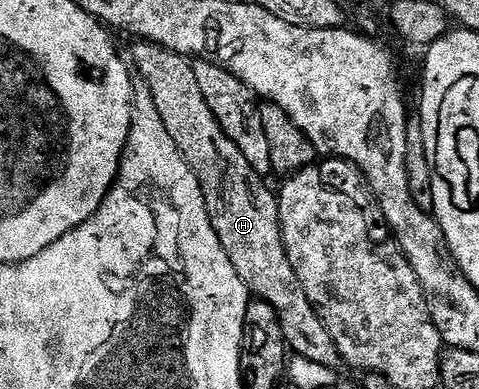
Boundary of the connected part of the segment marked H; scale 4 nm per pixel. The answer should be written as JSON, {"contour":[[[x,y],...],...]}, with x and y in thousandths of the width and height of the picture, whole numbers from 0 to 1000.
{"contour":[[[294,100],[278,108],[271,147],[278,175],[299,198],[301,226],[317,244],[326,265],[326,285],[334,285],[334,306],[342,306],[342,326],[351,326],[351,347],[367,368],[376,398],[401,429],[409,460],[422,483],[426,522],[434,532],[434,563],[443,563],[443,584],[476,656],[484,666],[484,686],[493,686],[493,707],[514,733],[518,751],[537,771],[555,774],[576,799],[576,820],[585,820],[585,851],[593,851],[593,871],[608,910],[651,923],[651,933],[668,933],[699,954],[716,946],[718,931],[693,861],[685,861],[685,841],[660,810],[651,779],[643,779],[643,758],[635,758],[635,738],[626,738],[626,717],[618,717],[618,697],[610,697],[610,676],[601,676],[601,645],[593,635],[589,586],[585,584],[585,542],[574,488],[553,476],[549,447],[539,445],[509,409],[509,388],[468,347],[451,296],[426,265],[426,244],[409,213],[409,183],[399,149],[378,147],[367,131],[351,131],[340,116],[322,116]]]}

